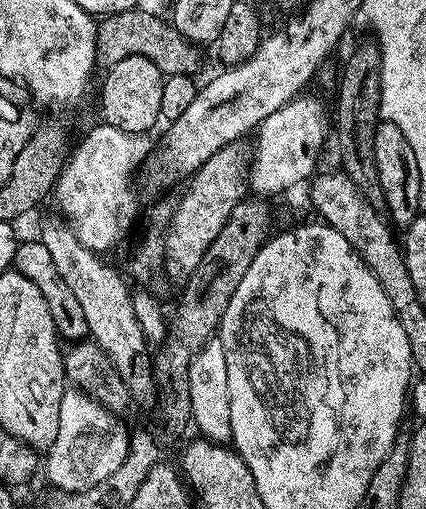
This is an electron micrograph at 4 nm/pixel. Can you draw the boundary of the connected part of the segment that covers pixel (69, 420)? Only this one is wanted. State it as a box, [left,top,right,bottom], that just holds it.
[43,390,131,492]

